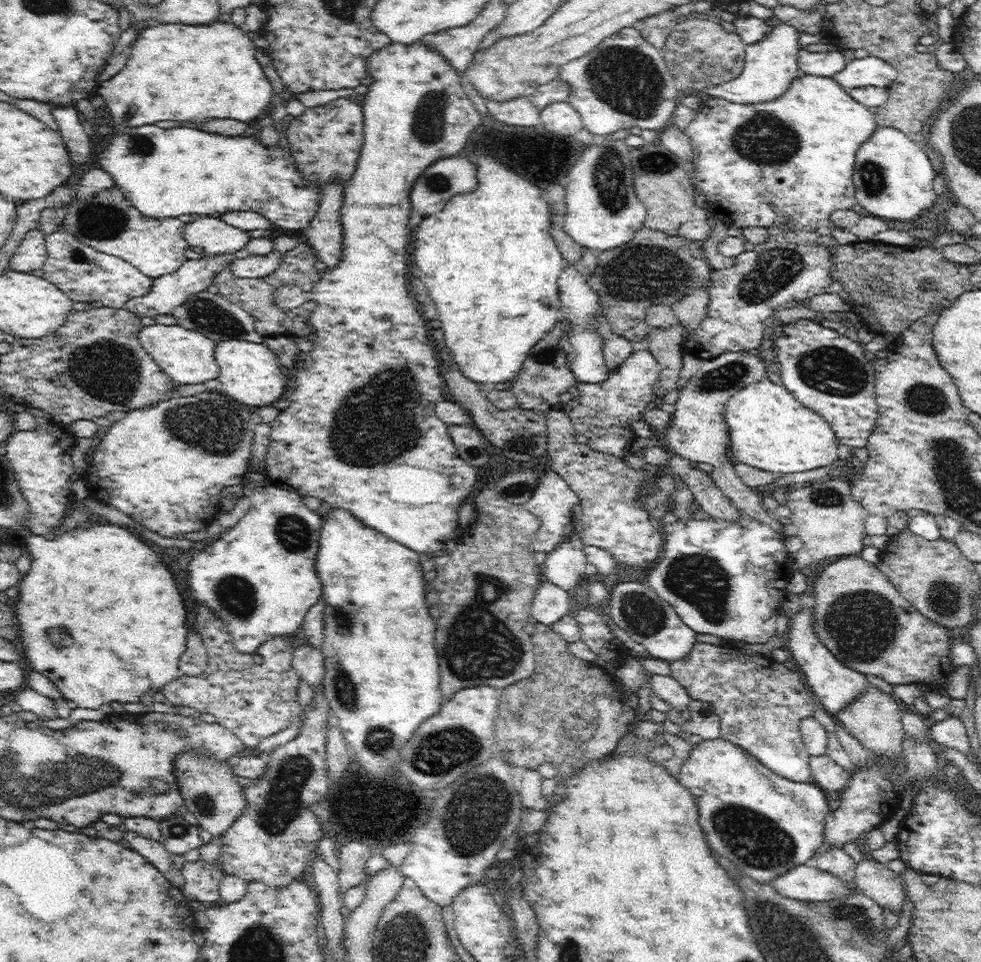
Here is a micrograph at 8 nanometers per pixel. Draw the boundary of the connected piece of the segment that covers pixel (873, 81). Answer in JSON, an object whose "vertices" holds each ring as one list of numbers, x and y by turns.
{"vertices":[[874,56,867,58,852,59,844,66,844,70,834,77,834,81,843,89,861,88,866,86,884,87,887,88,888,84,892,84,897,78,896,70,885,60]]}

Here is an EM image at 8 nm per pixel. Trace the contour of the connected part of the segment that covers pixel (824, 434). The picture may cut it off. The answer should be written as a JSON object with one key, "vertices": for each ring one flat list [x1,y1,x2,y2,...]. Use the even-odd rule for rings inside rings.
{"vertices":[[770,380,746,385,742,392,733,394,725,405,725,417,732,440,730,459,736,462,783,475,822,468,839,459,837,438,828,421,802,406,784,386]]}

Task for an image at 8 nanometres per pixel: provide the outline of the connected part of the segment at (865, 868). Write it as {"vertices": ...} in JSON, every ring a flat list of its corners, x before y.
{"vertices":[[865,856,857,863,855,872,856,890,859,895,876,901,883,910,901,912,907,892,902,887,902,877,885,864,876,862,873,857]]}

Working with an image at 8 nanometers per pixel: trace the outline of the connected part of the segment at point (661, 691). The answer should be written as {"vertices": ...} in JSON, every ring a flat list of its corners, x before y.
{"vertices":[[653,674,648,685,654,695,670,704,671,708,665,712,665,718,674,724,682,725,691,701,687,690,672,675]]}

